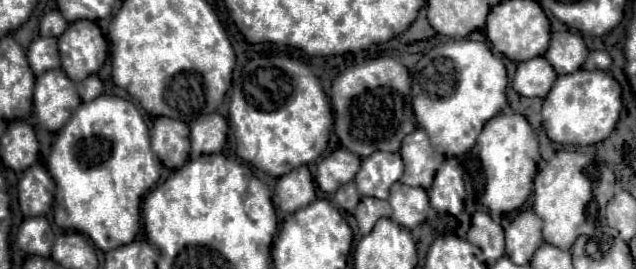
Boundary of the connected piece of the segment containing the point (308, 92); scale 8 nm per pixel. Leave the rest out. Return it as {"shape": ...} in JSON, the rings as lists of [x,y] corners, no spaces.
{"shape":[[[233,22],[227,23],[231,44],[235,51],[237,63],[233,71],[232,91],[230,91],[230,108],[228,113],[229,131],[236,139],[236,153],[240,159],[250,163],[252,167],[280,177],[286,175],[286,171],[292,171],[294,167],[306,165],[322,155],[322,151],[328,145],[330,129],[332,129],[332,109],[328,105],[328,97],[318,83],[318,77],[300,61],[294,61],[290,57],[258,57],[242,33]]]}

